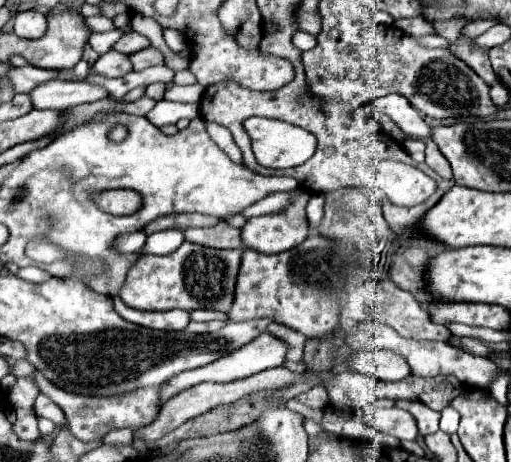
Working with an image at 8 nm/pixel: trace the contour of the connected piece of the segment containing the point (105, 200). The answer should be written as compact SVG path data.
M105 190L95 196L95 204L115 216L127 216L141 208L141 196L133 190Z

